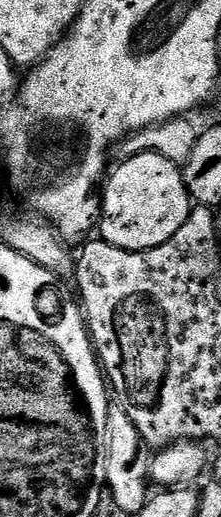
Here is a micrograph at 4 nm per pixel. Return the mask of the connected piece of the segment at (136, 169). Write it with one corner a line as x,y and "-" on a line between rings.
155,152
136,154
117,166
119,168
115,172
113,169
105,177
100,192
101,239
129,252
146,252
168,242
168,238
172,238
172,234
184,226
192,207
183,169
168,162
168,158
160,158
160,154

